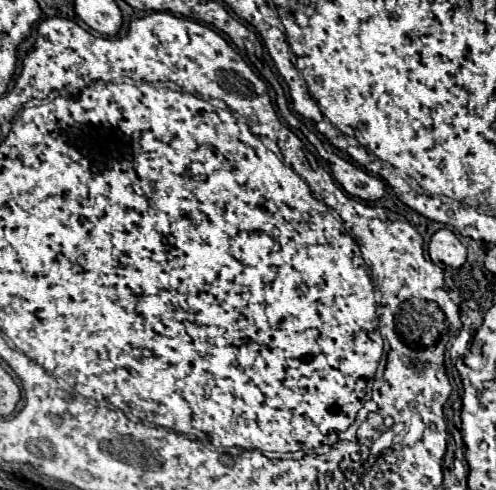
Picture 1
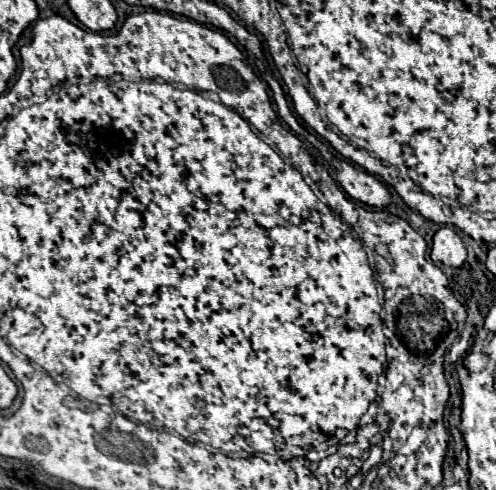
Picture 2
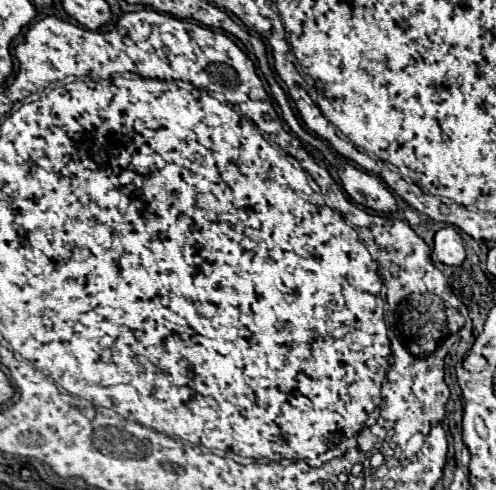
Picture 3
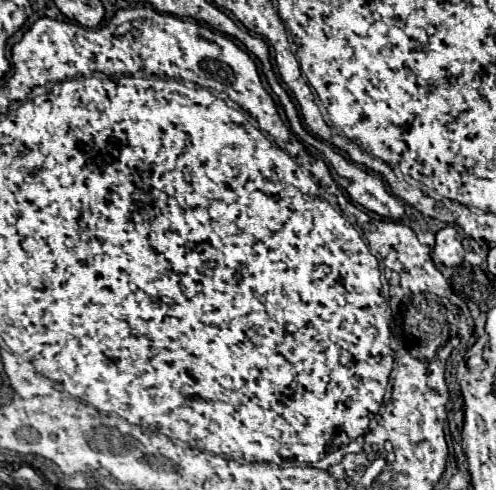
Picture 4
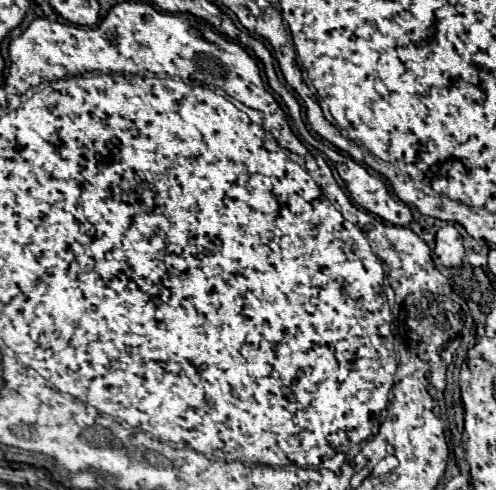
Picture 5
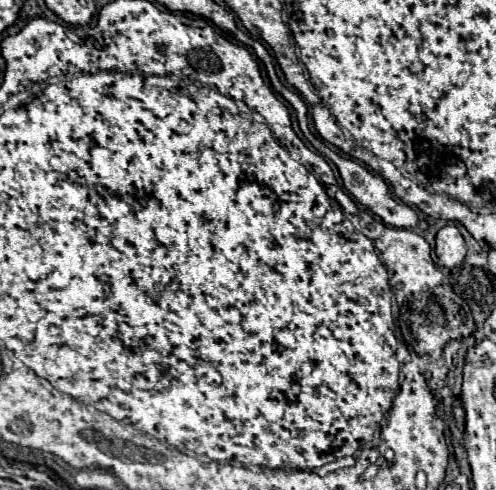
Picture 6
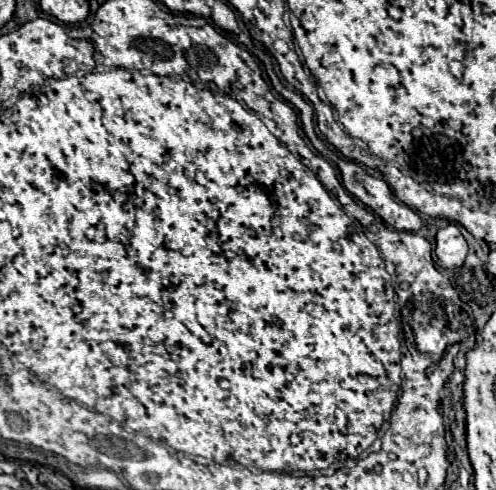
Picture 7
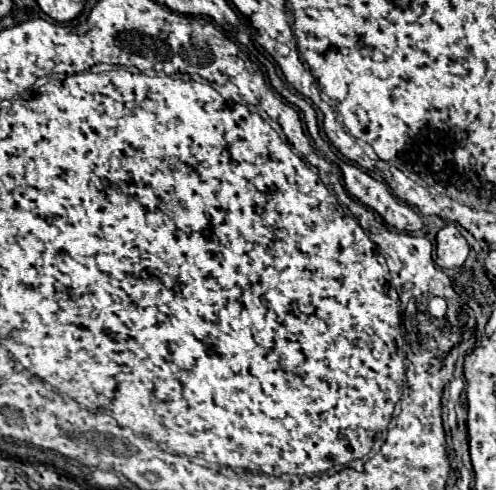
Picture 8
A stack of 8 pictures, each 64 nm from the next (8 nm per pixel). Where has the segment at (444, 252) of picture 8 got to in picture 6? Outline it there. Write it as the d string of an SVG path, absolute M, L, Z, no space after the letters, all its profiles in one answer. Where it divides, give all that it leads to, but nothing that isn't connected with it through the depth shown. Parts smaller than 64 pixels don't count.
M448 224L442 230L438 230L436 256L438 256L438 264L446 266L446 268L456 268L464 262L466 242L454 224Z

